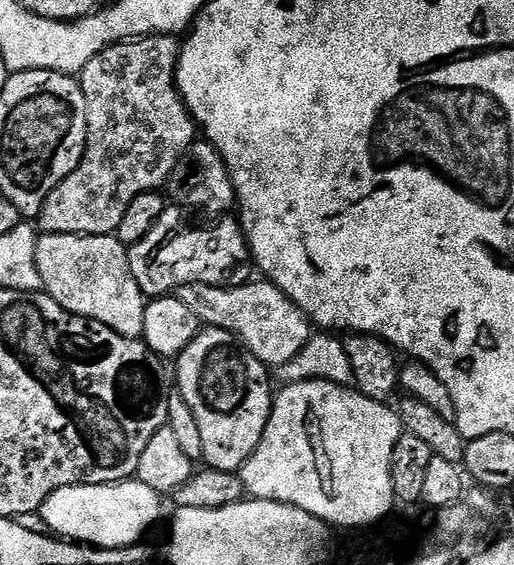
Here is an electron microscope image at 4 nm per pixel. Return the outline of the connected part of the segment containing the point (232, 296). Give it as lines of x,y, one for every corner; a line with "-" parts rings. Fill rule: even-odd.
258,279
250,285
237,283
232,287
211,287
210,285
188,285
178,289
175,296
201,320
202,326
222,329
235,335
249,350
255,359
259,359
266,367
280,367
299,351
309,341
311,322
305,312
298,307
290,297
283,295
279,287
269,281

